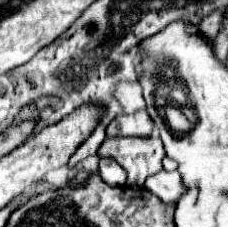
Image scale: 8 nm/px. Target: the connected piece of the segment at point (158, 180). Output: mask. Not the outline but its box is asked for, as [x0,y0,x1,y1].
[146,171,182,203]

